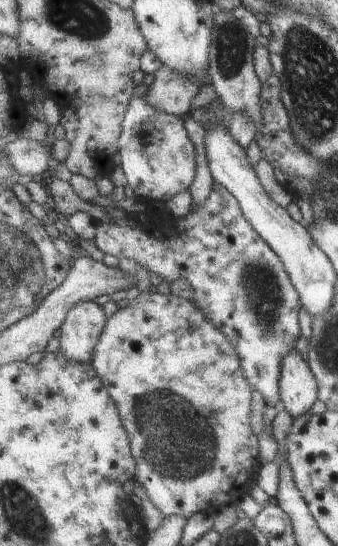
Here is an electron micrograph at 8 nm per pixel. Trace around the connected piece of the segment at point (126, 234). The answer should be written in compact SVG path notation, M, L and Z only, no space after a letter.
M222 184L214 186L214 192L204 206L192 208L179 220L174 220L176 216L172 213L168 216L166 232L141 230L133 222L124 226L100 223L95 243L102 253L118 257L119 260L132 259L149 272L158 274L162 280L171 283L179 278L188 280L196 293L197 305L238 348L244 372L253 387L262 393L267 402L281 404L283 365L286 356L295 351L298 339L302 337L300 314L303 308L301 293L286 271L285 262L249 222L238 198Z

